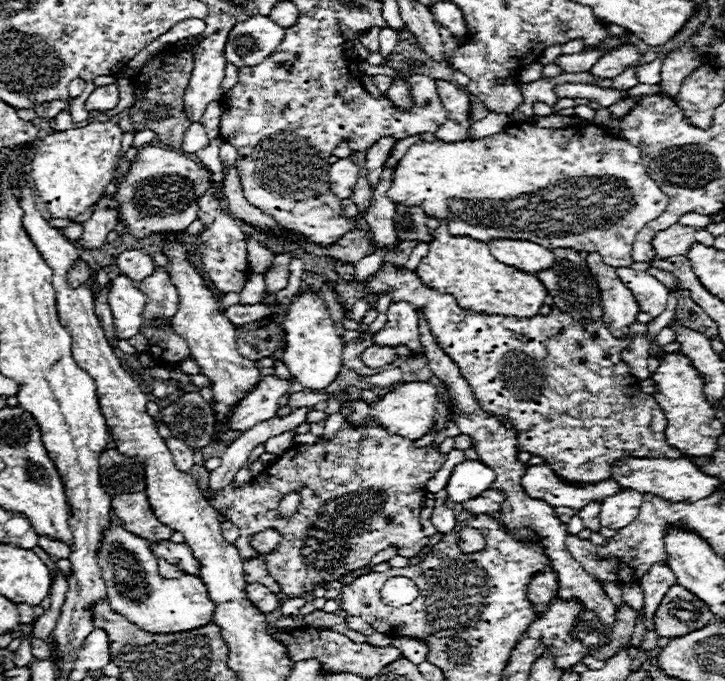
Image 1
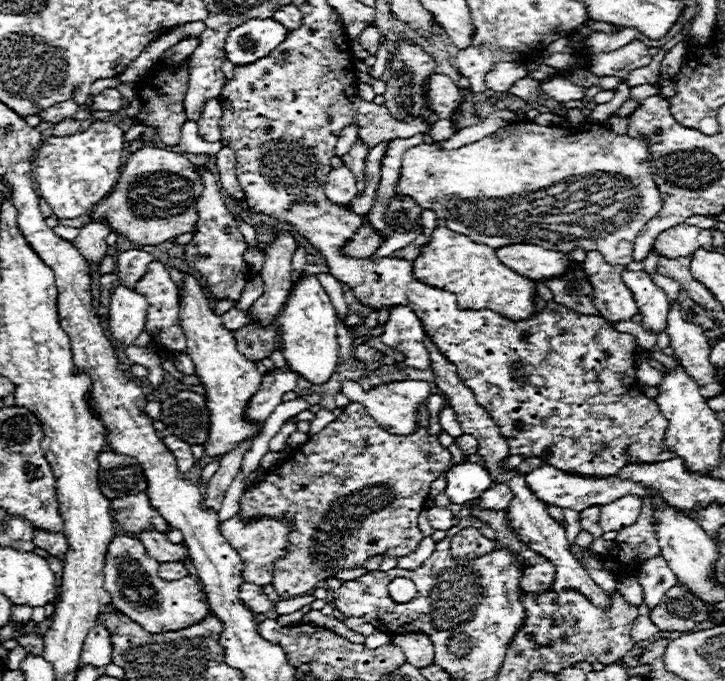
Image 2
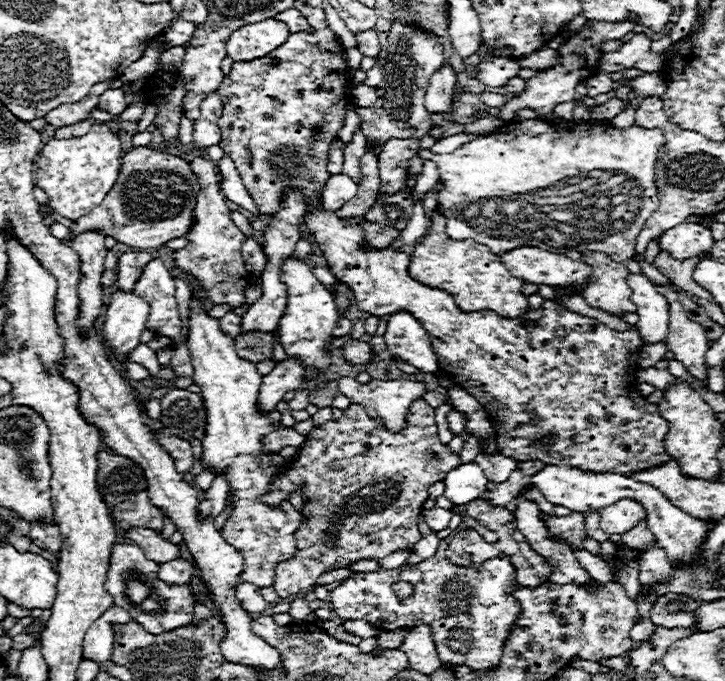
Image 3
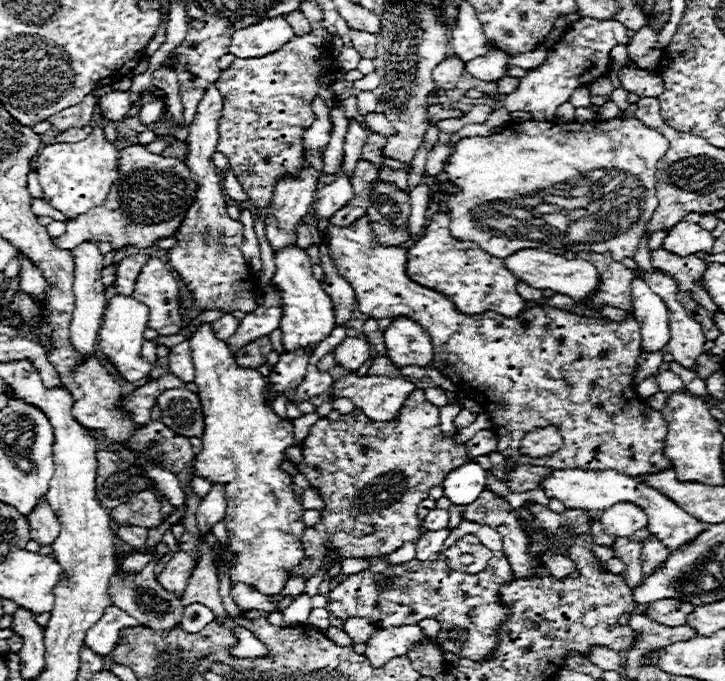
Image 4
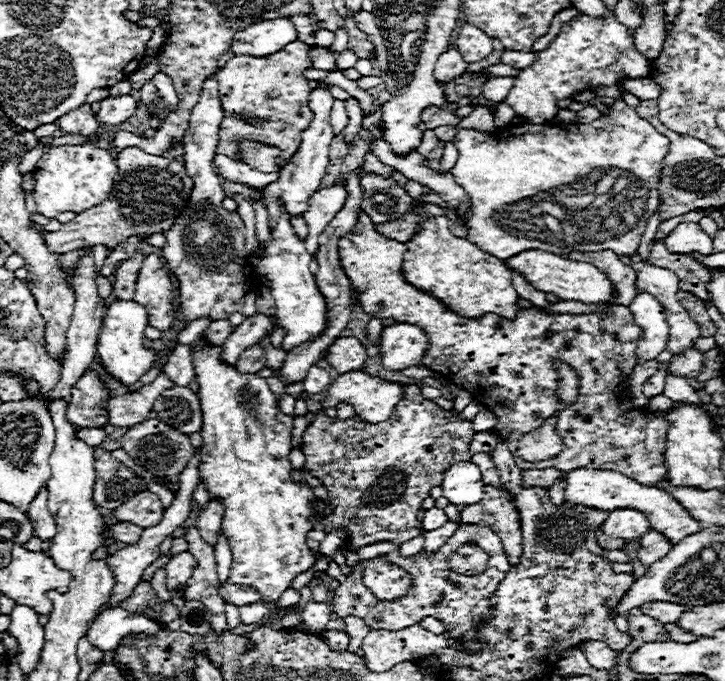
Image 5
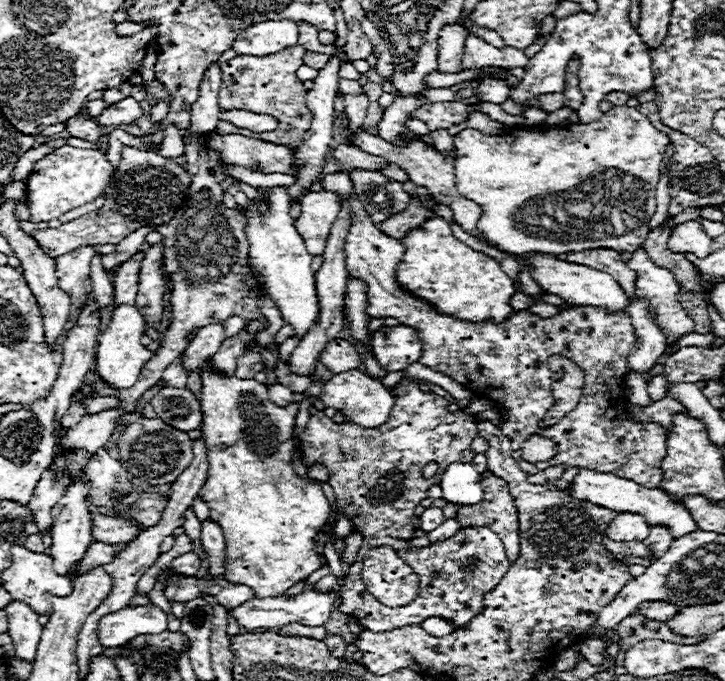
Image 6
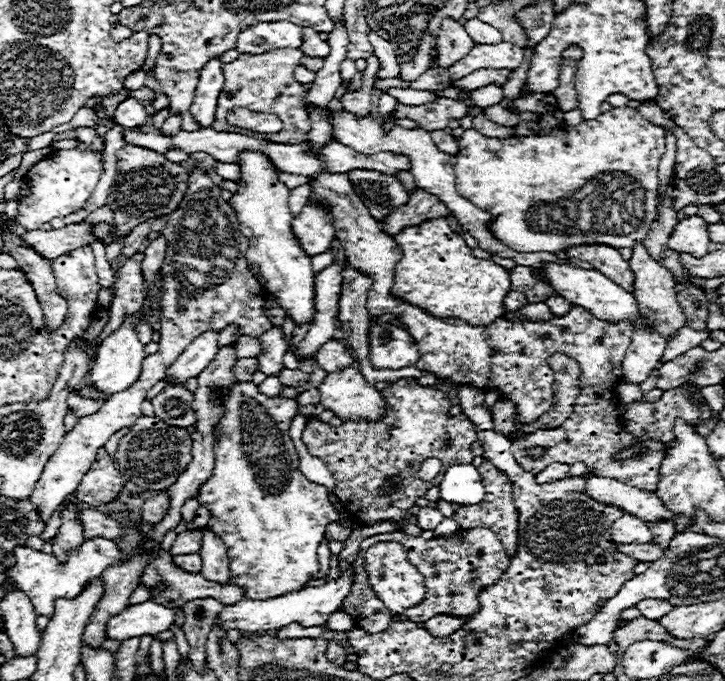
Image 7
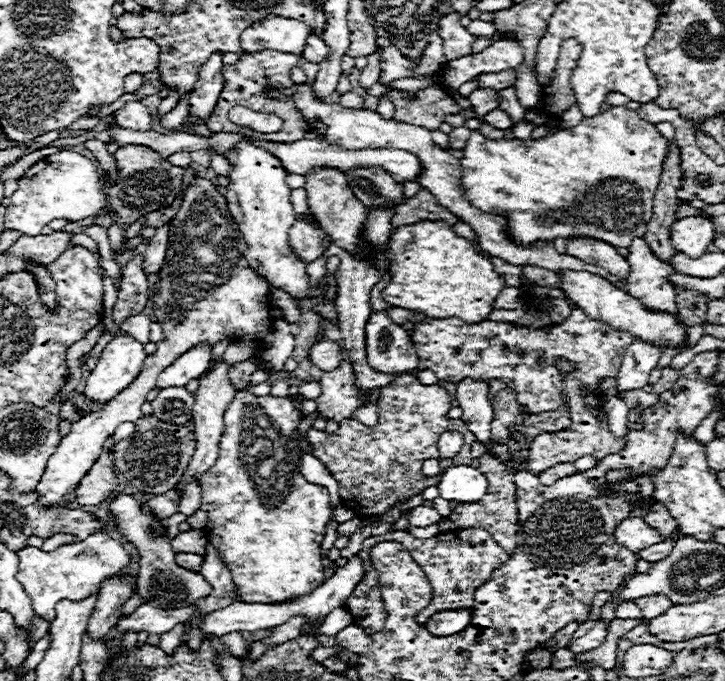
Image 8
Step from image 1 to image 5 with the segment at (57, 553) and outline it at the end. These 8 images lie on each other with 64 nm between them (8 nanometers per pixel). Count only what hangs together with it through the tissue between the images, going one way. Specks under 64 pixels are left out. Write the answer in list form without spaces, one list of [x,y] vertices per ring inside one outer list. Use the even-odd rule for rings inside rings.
[[[42,490],[42,494],[38,494],[38,498],[34,498],[34,502],[30,504],[30,510],[26,512],[34,526],[34,536],[38,536],[44,542],[52,540],[54,534],[58,534],[56,520],[46,510],[46,500],[48,500],[48,490]]]

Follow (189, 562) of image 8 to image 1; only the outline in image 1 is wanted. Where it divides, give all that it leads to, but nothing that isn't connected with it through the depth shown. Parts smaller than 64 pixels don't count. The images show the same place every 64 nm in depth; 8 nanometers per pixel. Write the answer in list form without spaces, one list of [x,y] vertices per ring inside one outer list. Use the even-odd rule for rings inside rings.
[[[158,558],[158,572],[160,572],[164,578],[178,578],[178,576],[184,574],[178,566],[168,564],[164,558]]]

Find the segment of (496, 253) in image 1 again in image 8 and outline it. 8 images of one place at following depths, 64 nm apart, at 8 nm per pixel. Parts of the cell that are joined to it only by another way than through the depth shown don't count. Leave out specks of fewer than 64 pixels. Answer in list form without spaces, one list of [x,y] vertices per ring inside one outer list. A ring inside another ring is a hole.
[[[564,270],[558,272],[560,276],[560,288],[566,298],[570,298],[578,308],[586,310],[590,318],[598,318],[600,322],[606,322],[614,328],[630,330],[632,336],[644,338],[644,340],[662,340],[664,346],[678,346],[684,340],[684,326],[674,320],[674,316],[666,312],[650,312],[646,310],[634,296],[624,292],[622,288],[614,286],[606,278],[592,274],[592,272],[576,272],[576,270]]]

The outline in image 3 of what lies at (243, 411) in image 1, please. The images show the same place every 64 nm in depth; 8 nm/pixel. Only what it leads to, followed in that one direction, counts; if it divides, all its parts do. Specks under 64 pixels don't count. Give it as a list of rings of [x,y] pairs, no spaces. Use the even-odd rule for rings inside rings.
[[[292,358],[278,362],[274,370],[262,378],[262,386],[260,386],[258,402],[256,402],[258,412],[262,414],[272,412],[286,392],[298,390],[302,378],[304,378],[304,370],[300,362],[294,362]]]

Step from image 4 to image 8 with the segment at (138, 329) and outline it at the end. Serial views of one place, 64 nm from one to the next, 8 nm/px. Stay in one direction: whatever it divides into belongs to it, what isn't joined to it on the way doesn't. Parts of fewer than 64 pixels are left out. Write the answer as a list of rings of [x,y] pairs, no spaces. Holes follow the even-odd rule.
[[[130,334],[114,336],[114,338],[106,344],[106,348],[102,350],[100,360],[98,360],[98,364],[94,366],[94,370],[86,376],[84,396],[86,396],[90,402],[98,402],[98,404],[108,402],[108,400],[114,398],[116,394],[120,394],[126,386],[130,386],[130,382],[136,380],[136,376],[138,376],[140,370],[142,370],[144,358],[146,358],[144,346],[142,346],[138,340],[134,340]]]

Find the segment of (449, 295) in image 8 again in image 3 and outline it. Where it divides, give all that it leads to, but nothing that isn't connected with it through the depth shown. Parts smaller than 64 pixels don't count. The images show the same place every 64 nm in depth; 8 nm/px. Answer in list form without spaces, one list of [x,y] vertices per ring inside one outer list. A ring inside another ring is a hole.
[[[440,214],[432,216],[430,234],[422,244],[416,246],[408,272],[420,284],[440,288],[452,294],[458,308],[464,312],[492,310],[504,318],[518,318],[530,310],[528,298],[520,292],[526,282],[514,278],[506,270],[506,266],[502,266],[502,260],[490,252],[488,246],[478,244],[474,240],[450,238],[446,234],[446,218]]]

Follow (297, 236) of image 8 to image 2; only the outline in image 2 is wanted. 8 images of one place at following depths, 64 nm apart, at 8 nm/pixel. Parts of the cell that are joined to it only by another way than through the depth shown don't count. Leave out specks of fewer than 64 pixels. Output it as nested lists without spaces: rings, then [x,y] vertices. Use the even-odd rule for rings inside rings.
[[[344,164],[338,168],[332,168],[328,174],[326,196],[332,202],[348,204],[356,196],[356,178],[354,178],[352,170],[348,170]]]

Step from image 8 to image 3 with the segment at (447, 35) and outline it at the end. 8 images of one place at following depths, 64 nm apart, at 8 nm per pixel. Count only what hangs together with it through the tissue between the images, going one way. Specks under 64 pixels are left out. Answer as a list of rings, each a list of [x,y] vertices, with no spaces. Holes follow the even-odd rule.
[[[450,68],[438,70],[430,78],[430,86],[426,90],[426,110],[430,112],[446,112],[448,104],[452,104],[456,92],[456,74]]]

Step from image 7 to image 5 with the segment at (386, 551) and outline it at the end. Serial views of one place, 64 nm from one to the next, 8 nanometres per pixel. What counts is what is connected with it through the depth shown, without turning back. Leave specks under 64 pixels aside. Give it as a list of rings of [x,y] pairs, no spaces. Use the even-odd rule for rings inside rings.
[[[382,560],[364,562],[364,582],[382,600],[386,600],[386,594],[392,600],[410,590],[410,576],[398,566]]]

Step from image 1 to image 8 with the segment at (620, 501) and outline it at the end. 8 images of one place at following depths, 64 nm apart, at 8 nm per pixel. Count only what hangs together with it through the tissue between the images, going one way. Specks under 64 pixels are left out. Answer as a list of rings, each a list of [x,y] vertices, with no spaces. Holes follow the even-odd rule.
[[[624,518],[614,530],[614,540],[636,554],[646,546],[658,544],[660,534],[654,528],[650,528],[642,518]]]

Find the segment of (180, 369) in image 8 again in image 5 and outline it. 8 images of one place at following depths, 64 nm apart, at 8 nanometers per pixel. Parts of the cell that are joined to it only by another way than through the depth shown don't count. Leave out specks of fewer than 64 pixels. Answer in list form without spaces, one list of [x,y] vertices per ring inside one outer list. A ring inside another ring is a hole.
[[[214,320],[206,330],[204,330],[204,336],[210,344],[216,344],[220,346],[222,342],[226,342],[226,338],[232,334],[232,326],[228,320]]]

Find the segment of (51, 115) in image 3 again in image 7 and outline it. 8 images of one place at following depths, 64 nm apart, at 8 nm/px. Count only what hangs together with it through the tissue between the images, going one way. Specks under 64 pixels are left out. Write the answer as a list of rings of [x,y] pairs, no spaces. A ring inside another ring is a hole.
[[[82,126],[82,128],[76,128],[76,138],[80,140],[80,142],[84,142],[86,146],[92,146],[96,152],[104,152],[104,138],[96,132],[96,128],[92,126],[92,128],[88,128],[88,126]]]

